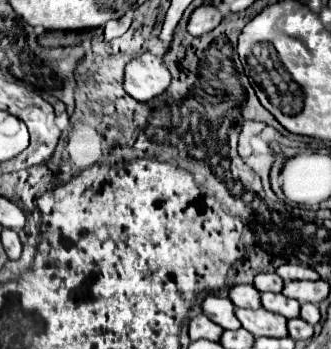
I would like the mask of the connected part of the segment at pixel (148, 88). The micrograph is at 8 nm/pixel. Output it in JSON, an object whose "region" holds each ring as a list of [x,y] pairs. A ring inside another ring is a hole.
{"region":[[[143,53],[137,59],[129,61],[127,67],[125,67],[125,83],[123,83],[125,91],[133,99],[137,99],[137,101],[149,101],[149,99],[153,99],[155,95],[163,93],[169,87],[169,83],[171,83],[169,69],[163,65],[163,59],[157,57],[157,55],[153,55],[153,53]]]}

